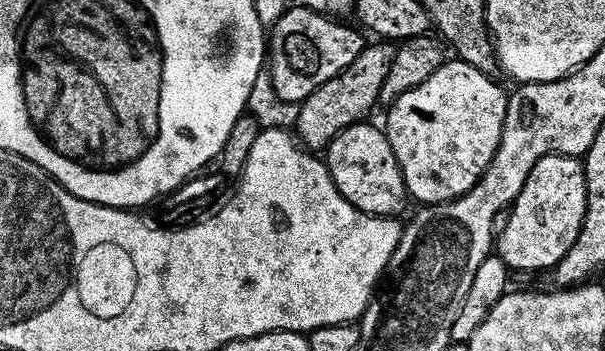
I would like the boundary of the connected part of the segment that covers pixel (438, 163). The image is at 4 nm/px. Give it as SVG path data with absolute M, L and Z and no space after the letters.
M449 58L439 66L439 70L435 70L435 74L431 74L431 78L427 78L427 82L419 82L415 90L399 94L399 98L388 105L386 112L389 113L385 116L383 131L399 162L406 193L412 199L414 196L418 205L445 204L467 194L467 190L471 190L471 186L475 186L487 170L499 146L507 110L506 89L501 89L493 79L490 73L480 72L465 60Z

